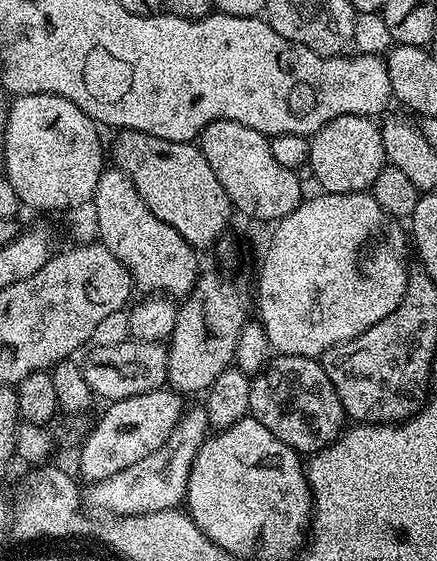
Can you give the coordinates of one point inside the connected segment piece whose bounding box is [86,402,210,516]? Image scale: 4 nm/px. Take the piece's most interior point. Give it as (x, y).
(160, 481)

